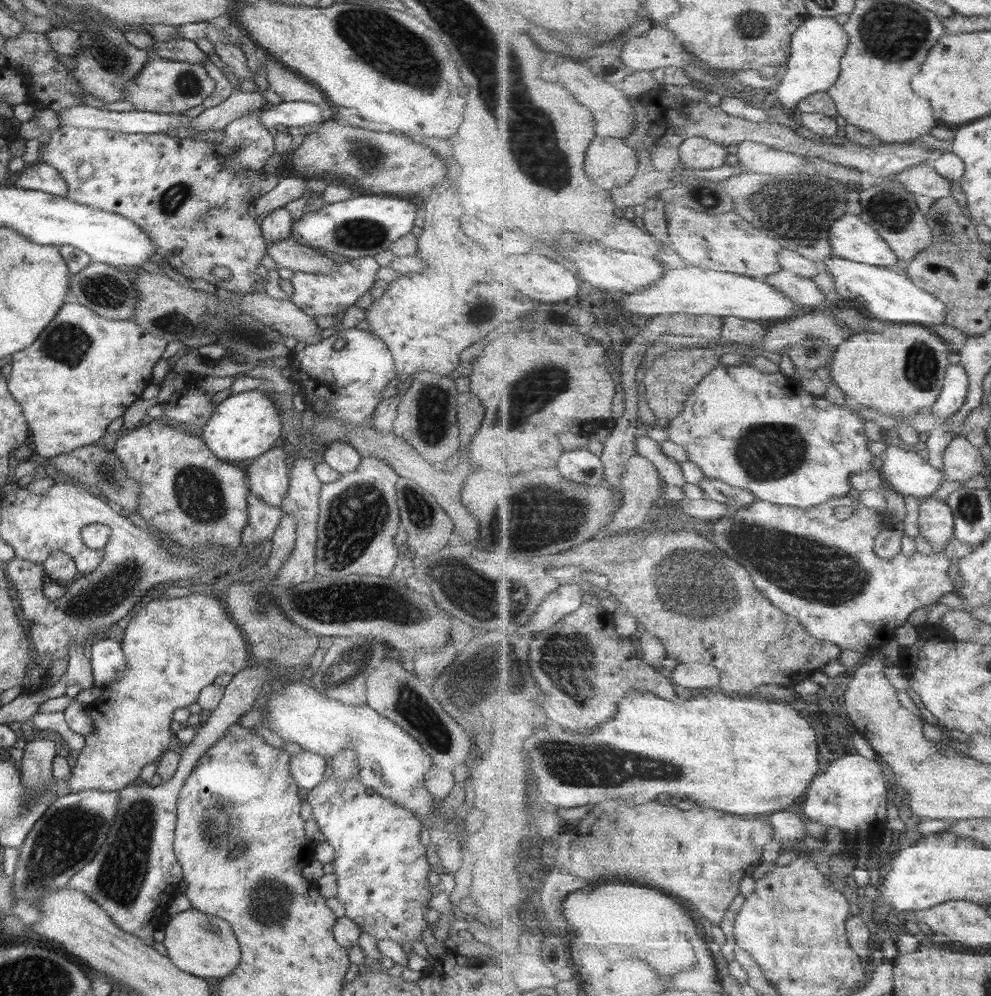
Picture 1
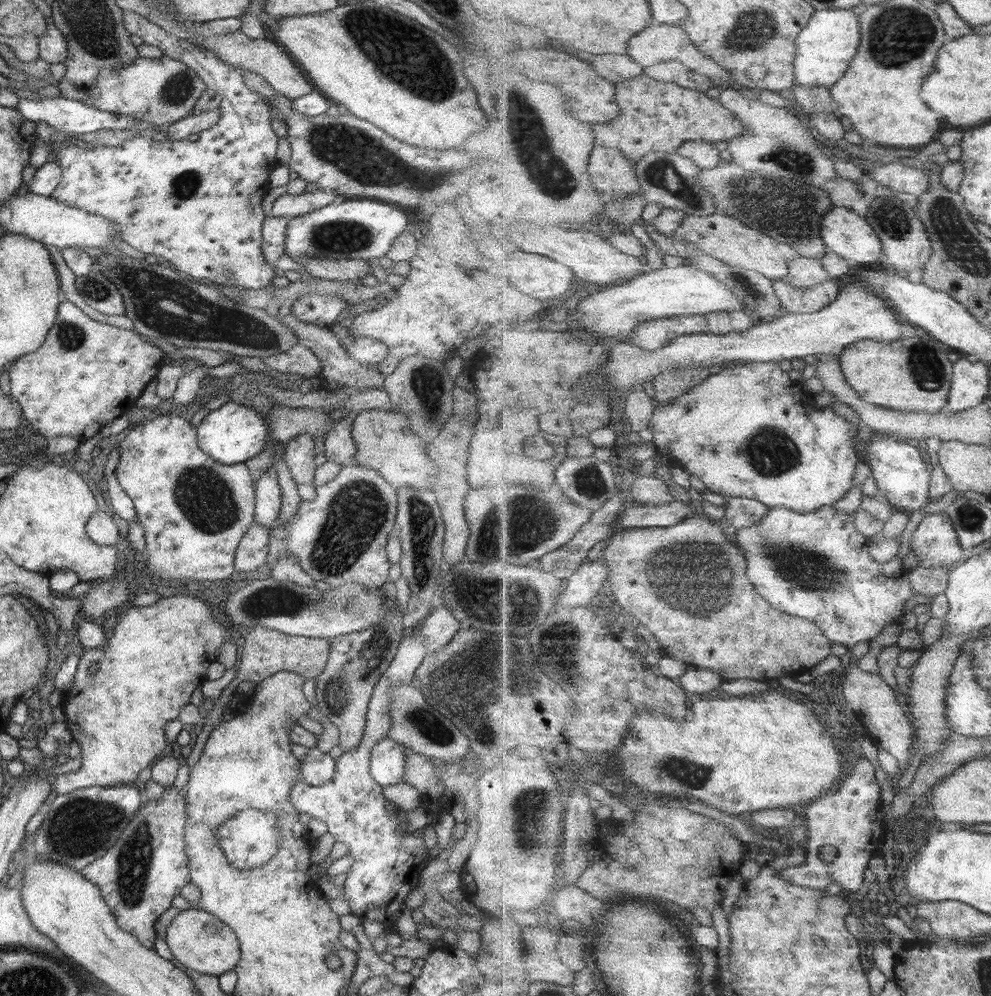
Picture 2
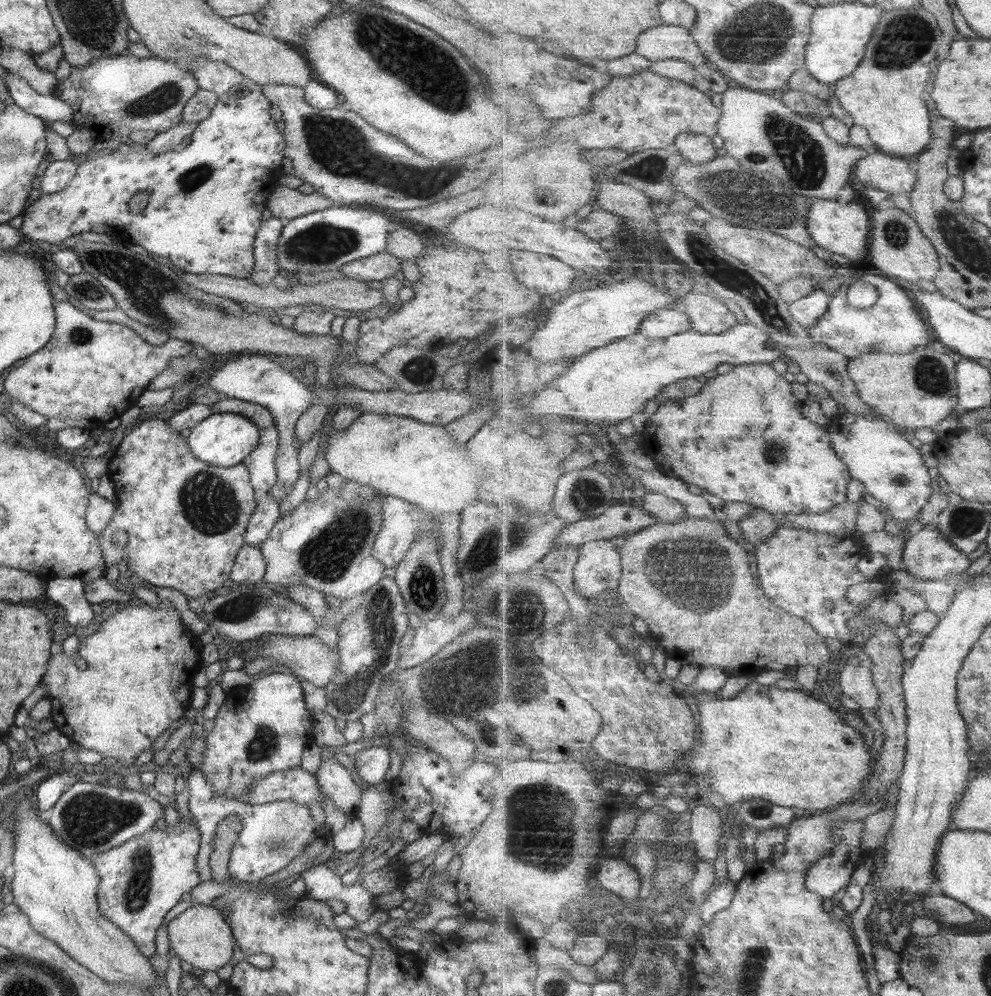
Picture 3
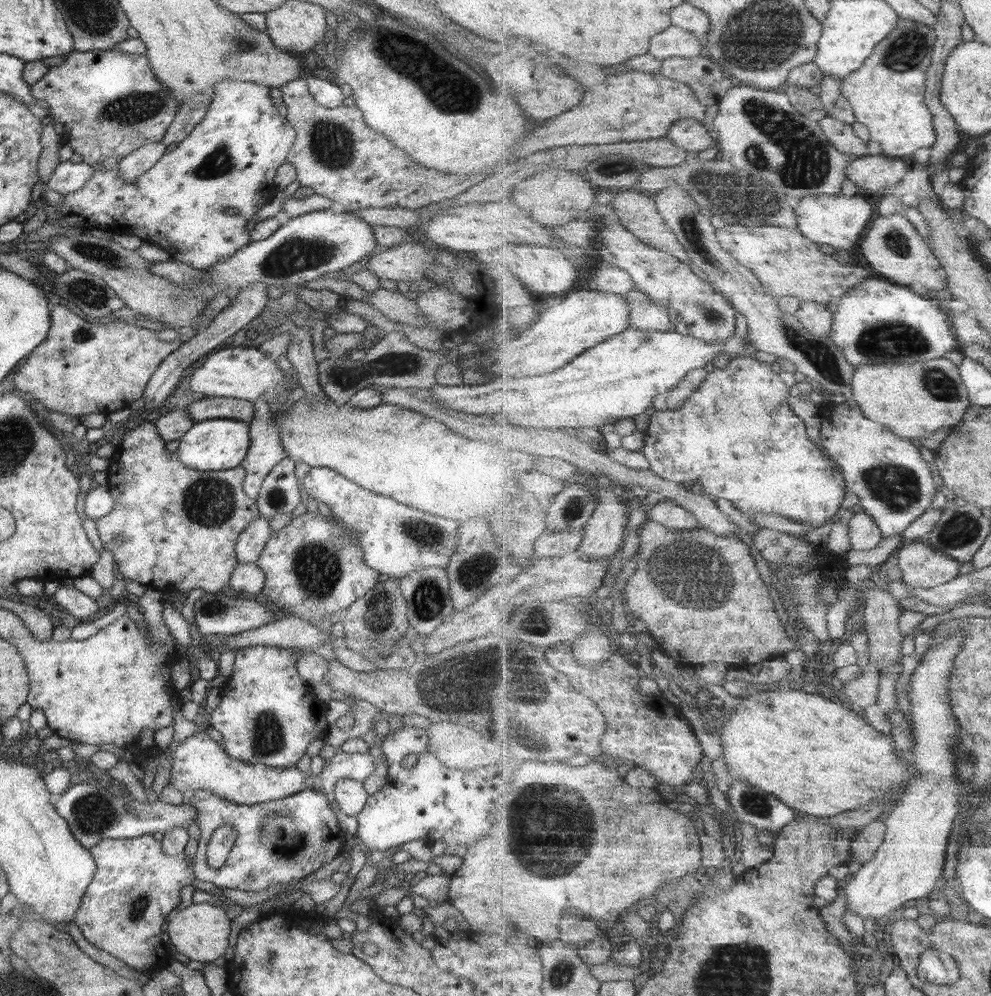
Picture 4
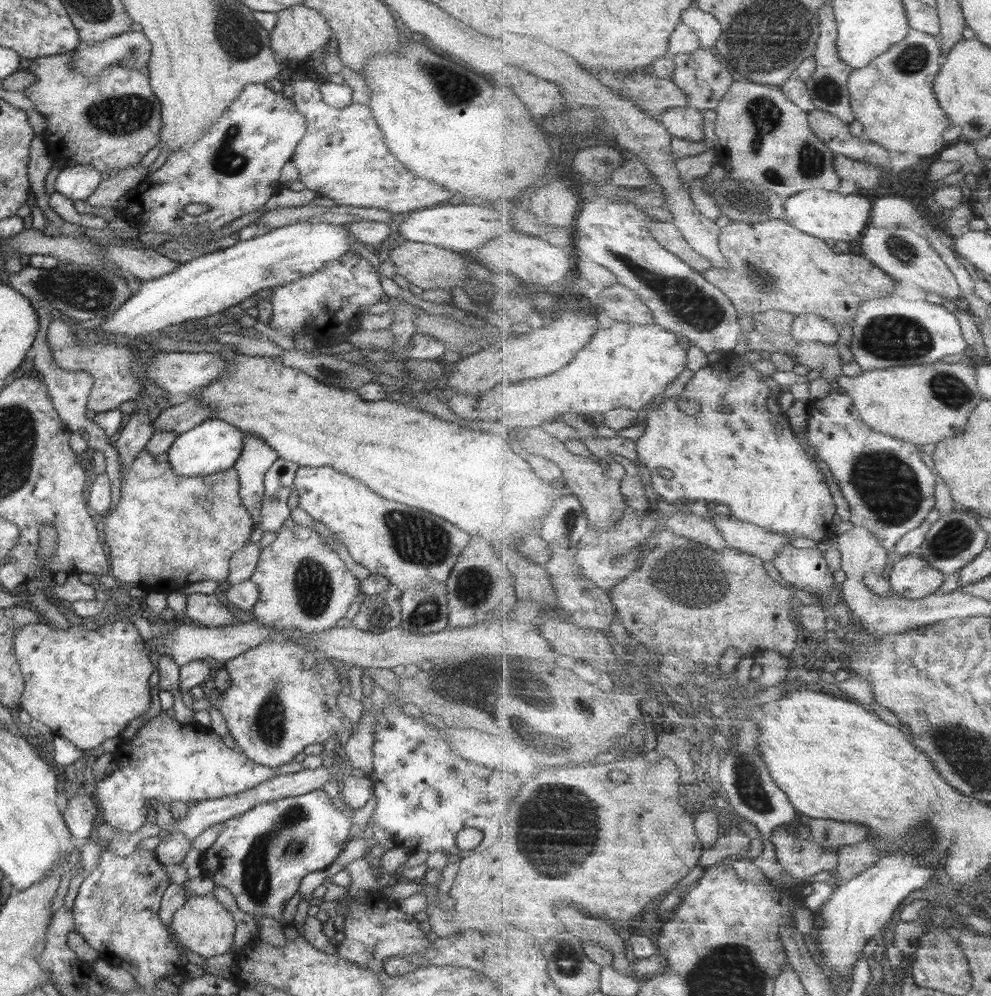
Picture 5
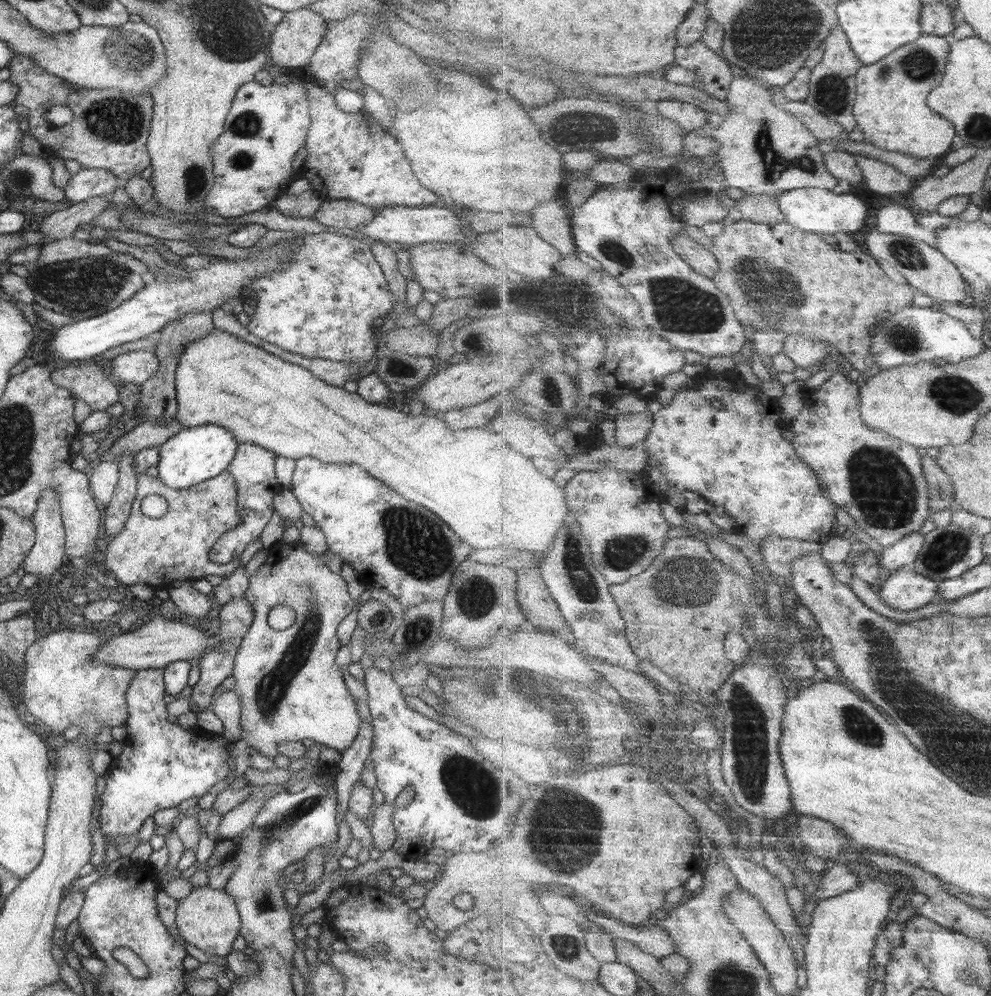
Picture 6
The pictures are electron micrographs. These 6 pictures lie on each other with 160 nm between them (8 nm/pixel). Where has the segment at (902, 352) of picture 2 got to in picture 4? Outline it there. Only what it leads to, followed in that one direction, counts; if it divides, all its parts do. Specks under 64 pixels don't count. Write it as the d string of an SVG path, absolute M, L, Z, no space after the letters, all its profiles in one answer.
M945 357L913 364L863 364L854 372L852 389L853 400L867 418L884 423L897 436L909 440L959 425L972 404L960 365Z

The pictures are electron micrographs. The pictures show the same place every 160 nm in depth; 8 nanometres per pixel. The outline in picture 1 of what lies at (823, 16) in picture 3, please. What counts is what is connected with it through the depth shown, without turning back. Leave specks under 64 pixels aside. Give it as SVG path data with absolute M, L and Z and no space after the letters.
M825 16L823 18L810 17L800 26L793 35L791 46L791 57L788 62L788 69L785 78L778 84L775 95L780 105L784 108L795 108L800 102L815 93L827 93L839 80L842 66L841 60L845 57L849 47L849 33L845 27L835 18Z

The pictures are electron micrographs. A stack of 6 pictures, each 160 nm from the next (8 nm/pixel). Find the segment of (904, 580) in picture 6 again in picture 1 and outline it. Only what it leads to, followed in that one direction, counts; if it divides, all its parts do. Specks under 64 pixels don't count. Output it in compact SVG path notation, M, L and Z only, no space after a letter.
M924 498L919 502L920 534L934 550L945 550L955 536L955 515L946 501Z

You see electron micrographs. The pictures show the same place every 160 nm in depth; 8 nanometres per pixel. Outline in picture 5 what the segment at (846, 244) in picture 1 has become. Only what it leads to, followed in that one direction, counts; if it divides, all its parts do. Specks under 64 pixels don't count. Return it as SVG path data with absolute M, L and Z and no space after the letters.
M809 189L793 196L785 201L788 221L799 230L812 234L814 237L834 242L851 242L861 239L865 228L871 224L872 210L871 200L859 194L844 195L837 191L825 189Z

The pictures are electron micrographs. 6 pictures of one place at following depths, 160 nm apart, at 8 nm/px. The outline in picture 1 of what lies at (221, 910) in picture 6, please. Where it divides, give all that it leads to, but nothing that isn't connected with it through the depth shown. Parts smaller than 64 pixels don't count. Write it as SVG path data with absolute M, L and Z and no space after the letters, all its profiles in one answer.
M190 908L170 916L164 936L162 944L166 958L181 972L205 980L223 979L238 966L239 946L230 924L222 918Z

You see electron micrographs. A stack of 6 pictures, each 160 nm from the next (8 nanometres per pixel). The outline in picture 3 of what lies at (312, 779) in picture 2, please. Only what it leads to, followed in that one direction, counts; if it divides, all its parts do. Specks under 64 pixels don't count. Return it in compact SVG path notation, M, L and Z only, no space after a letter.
M333 757L323 761L314 775L320 792L331 799L341 813L352 817L357 812L362 789L352 780L349 771Z

